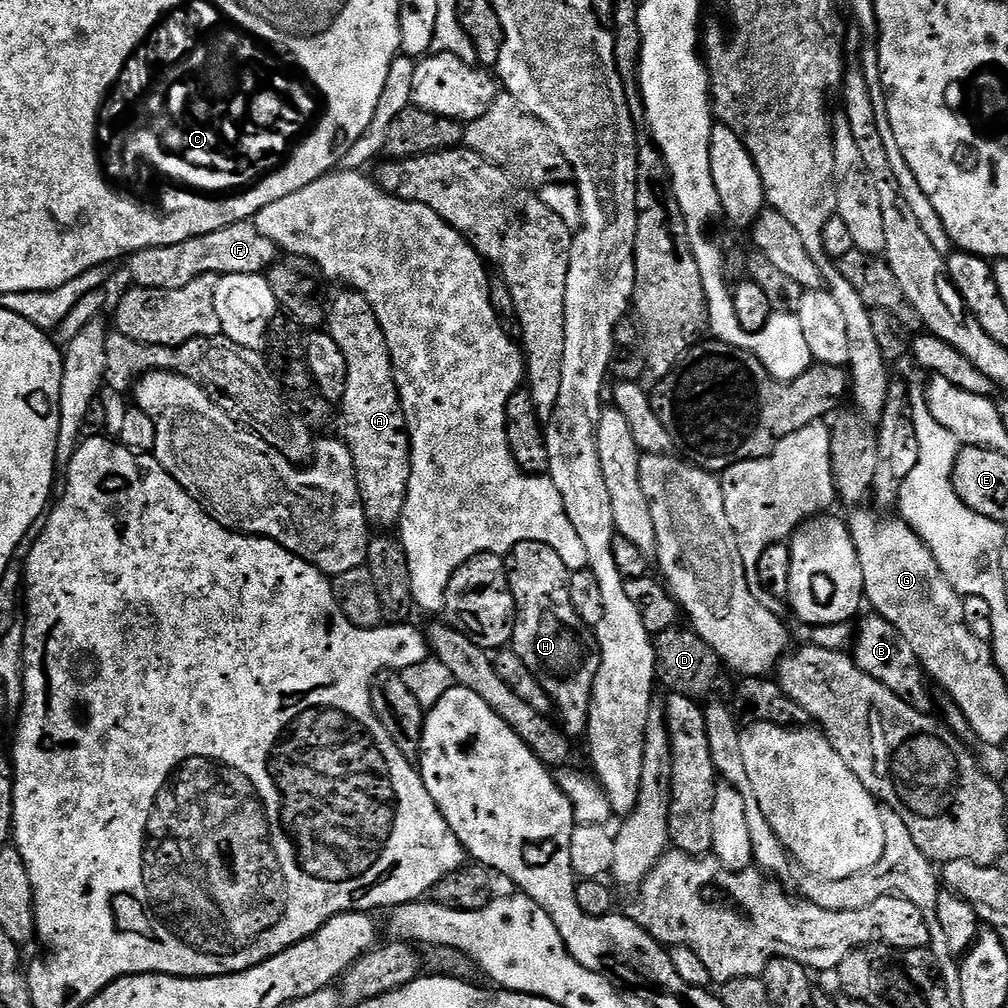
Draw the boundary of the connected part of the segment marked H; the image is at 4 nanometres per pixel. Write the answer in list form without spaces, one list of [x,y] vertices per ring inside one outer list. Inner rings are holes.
[[[518,542],[518,546],[506,553],[504,565],[516,603],[516,631],[512,633],[511,651],[516,652],[522,662],[526,662],[530,674],[538,678],[542,690],[546,690],[546,694],[552,699],[553,709],[557,713],[560,711],[559,723],[565,734],[569,738],[583,737],[588,730],[594,678],[600,665],[600,650],[596,646],[593,629],[584,624],[582,618],[578,618],[578,610],[574,610],[574,602],[570,602],[569,570],[562,558],[558,558],[558,553],[542,542]]]

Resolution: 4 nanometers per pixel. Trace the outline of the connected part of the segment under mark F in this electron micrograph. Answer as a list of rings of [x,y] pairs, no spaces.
[[[241,222],[222,230],[214,230],[210,234],[202,234],[198,238],[190,238],[186,242],[178,242],[174,246],[154,246],[138,250],[127,257],[126,265],[128,264],[128,272],[132,275],[131,283],[137,288],[178,290],[182,286],[190,286],[190,282],[206,274],[218,277],[230,274],[264,274],[277,259],[276,244],[270,242],[270,238],[262,238],[255,223]]]

